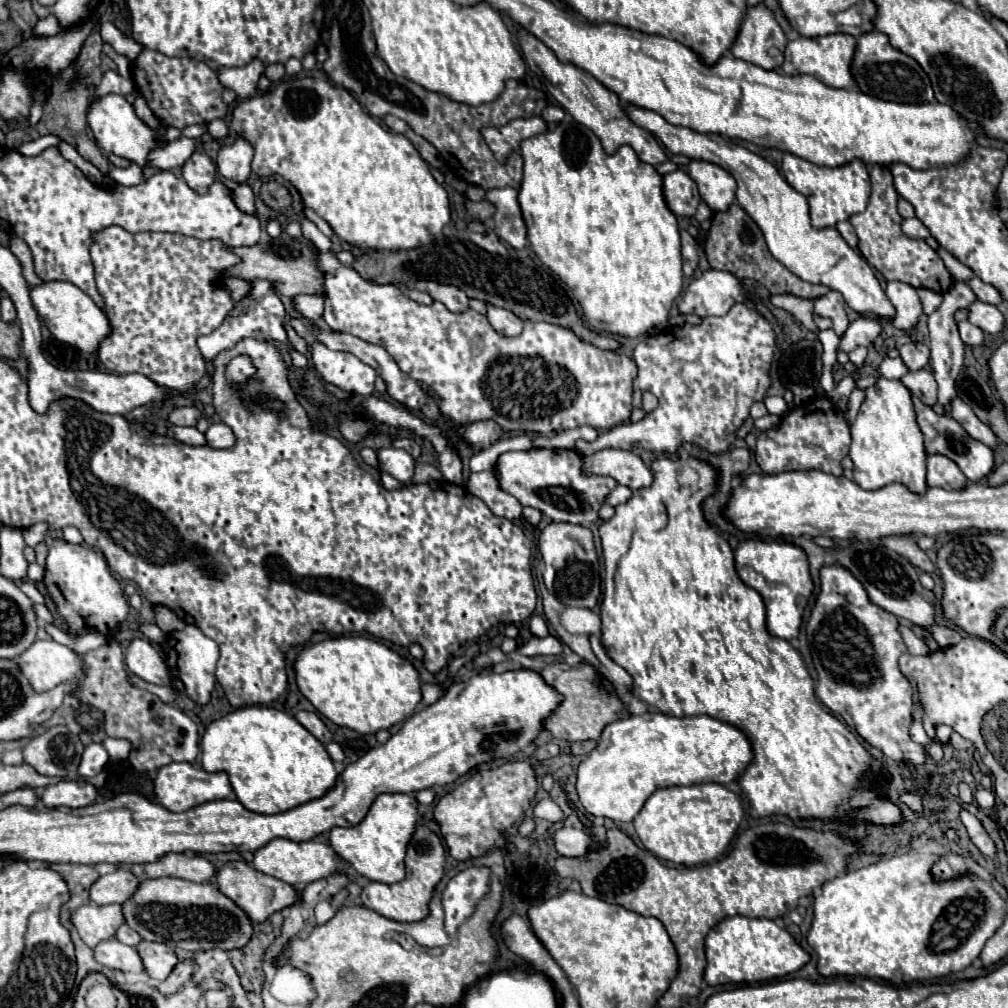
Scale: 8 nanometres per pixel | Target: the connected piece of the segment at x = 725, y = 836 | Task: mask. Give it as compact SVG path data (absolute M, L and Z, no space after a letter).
M722 784L672 786L656 790L646 800L634 818L634 828L644 848L654 856L674 864L694 866L716 860L732 842L742 818L744 806L740 794Z

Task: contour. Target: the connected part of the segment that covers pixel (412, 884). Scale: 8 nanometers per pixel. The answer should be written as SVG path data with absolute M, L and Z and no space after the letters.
M418 826L406 854L406 878L396 884L382 884L382 882L370 882L364 886L360 898L362 904L374 912L378 912L384 918L396 920L396 922L418 922L428 916L428 902L434 894L436 884L444 876L444 846L440 838L424 828Z

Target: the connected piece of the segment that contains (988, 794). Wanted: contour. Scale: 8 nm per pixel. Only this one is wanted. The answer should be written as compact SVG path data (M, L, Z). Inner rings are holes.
M979 787L974 794L974 799L982 809L991 809L995 806L995 795L991 790Z

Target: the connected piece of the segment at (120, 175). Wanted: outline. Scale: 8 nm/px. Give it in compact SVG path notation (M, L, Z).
M132 164L130 168L112 168L110 170L110 176L118 182L118 184L124 184L124 186L134 186L138 182L142 182L142 168Z

